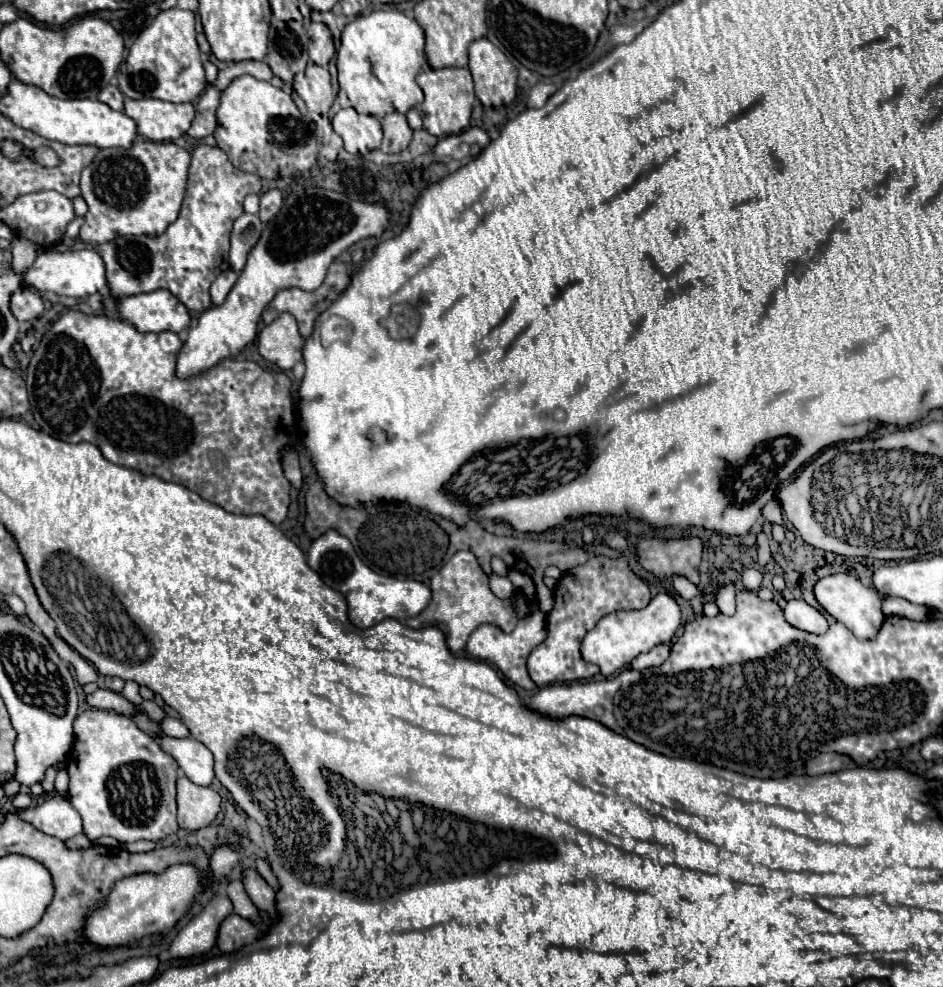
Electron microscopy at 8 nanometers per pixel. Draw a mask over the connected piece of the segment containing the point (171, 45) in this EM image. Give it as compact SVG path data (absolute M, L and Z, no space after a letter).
M181 8L159 12L133 42L125 72L117 76L119 90L129 98L159 98L167 102L195 102L207 86L201 52L195 40L195 14Z

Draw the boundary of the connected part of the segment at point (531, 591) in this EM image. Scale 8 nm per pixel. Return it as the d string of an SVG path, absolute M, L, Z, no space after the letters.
M513 570L513 572L509 572L509 580L513 582L513 586L515 586L529 602L535 602L535 584L533 584L533 580L531 580L527 574L523 574L523 572L519 572L519 570Z

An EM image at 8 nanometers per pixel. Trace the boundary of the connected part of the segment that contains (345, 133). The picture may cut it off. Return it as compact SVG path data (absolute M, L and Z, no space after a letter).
M345 108L331 120L333 130L343 138L345 150L349 154L367 154L379 148L379 142L371 136L369 128L359 122L359 114L353 108Z

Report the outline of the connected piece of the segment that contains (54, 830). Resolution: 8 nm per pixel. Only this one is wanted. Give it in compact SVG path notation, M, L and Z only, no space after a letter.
M51 794L41 806L17 812L17 816L31 822L41 832L57 836L59 840L69 840L83 832L79 812L71 808L67 796L63 794Z

